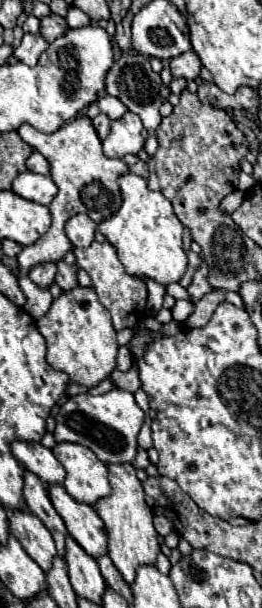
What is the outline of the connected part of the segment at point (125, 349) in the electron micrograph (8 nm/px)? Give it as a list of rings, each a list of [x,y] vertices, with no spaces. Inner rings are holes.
[[[121,346],[117,354],[117,368],[120,371],[126,372],[132,367],[131,354],[128,346]]]

